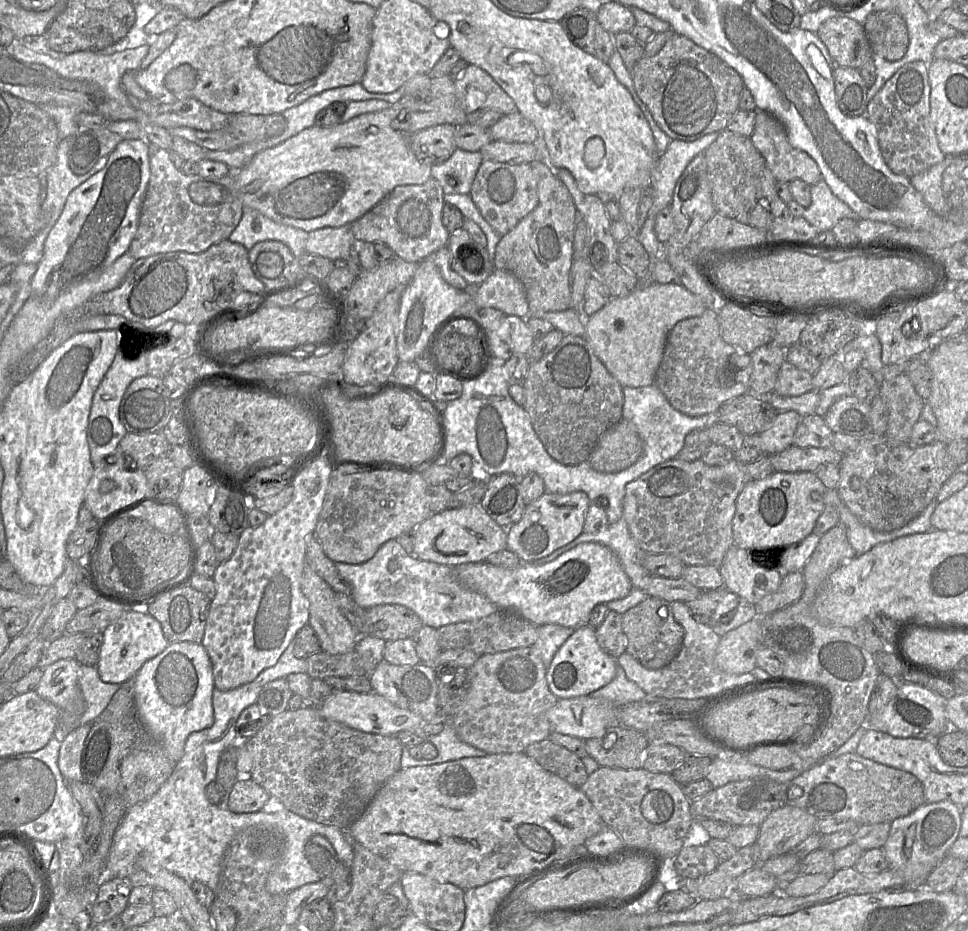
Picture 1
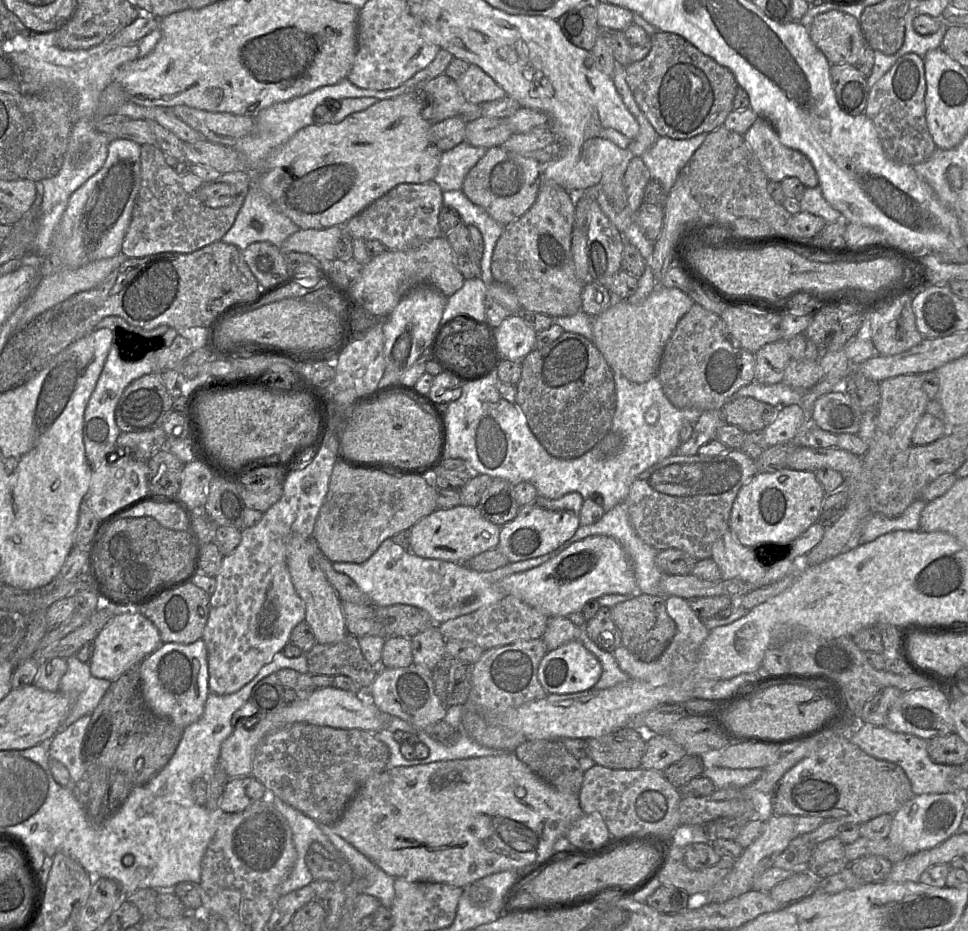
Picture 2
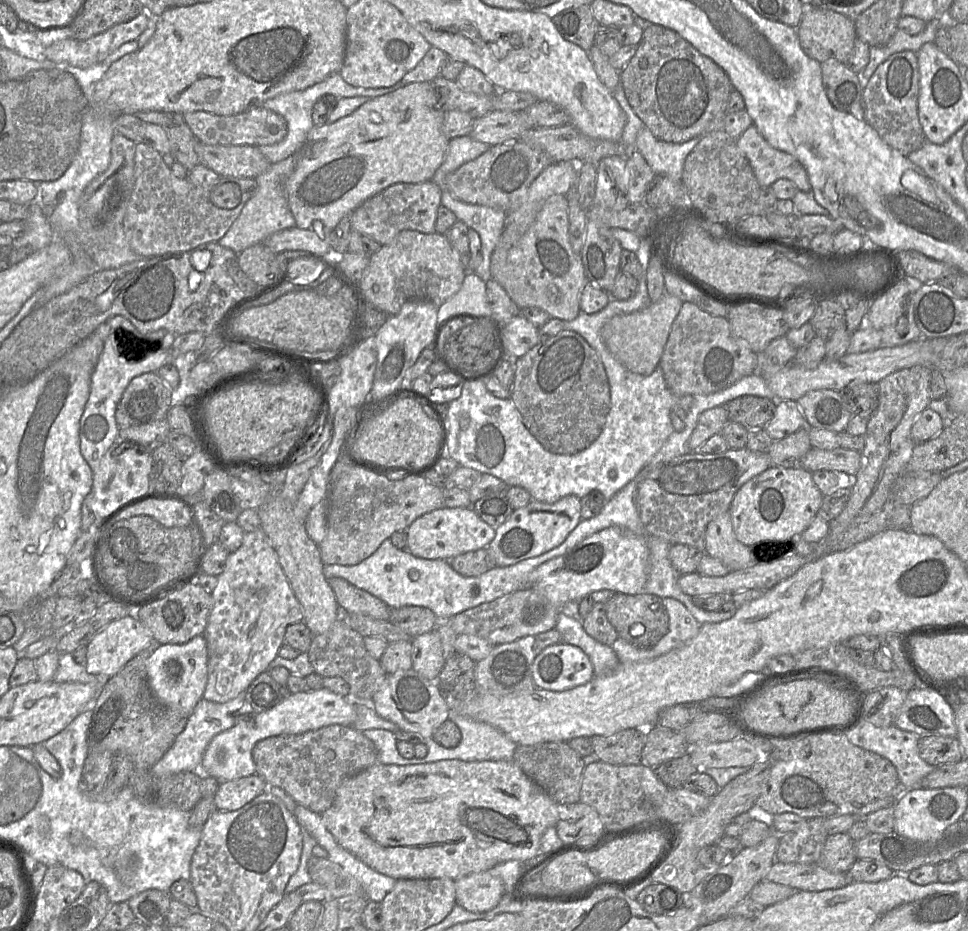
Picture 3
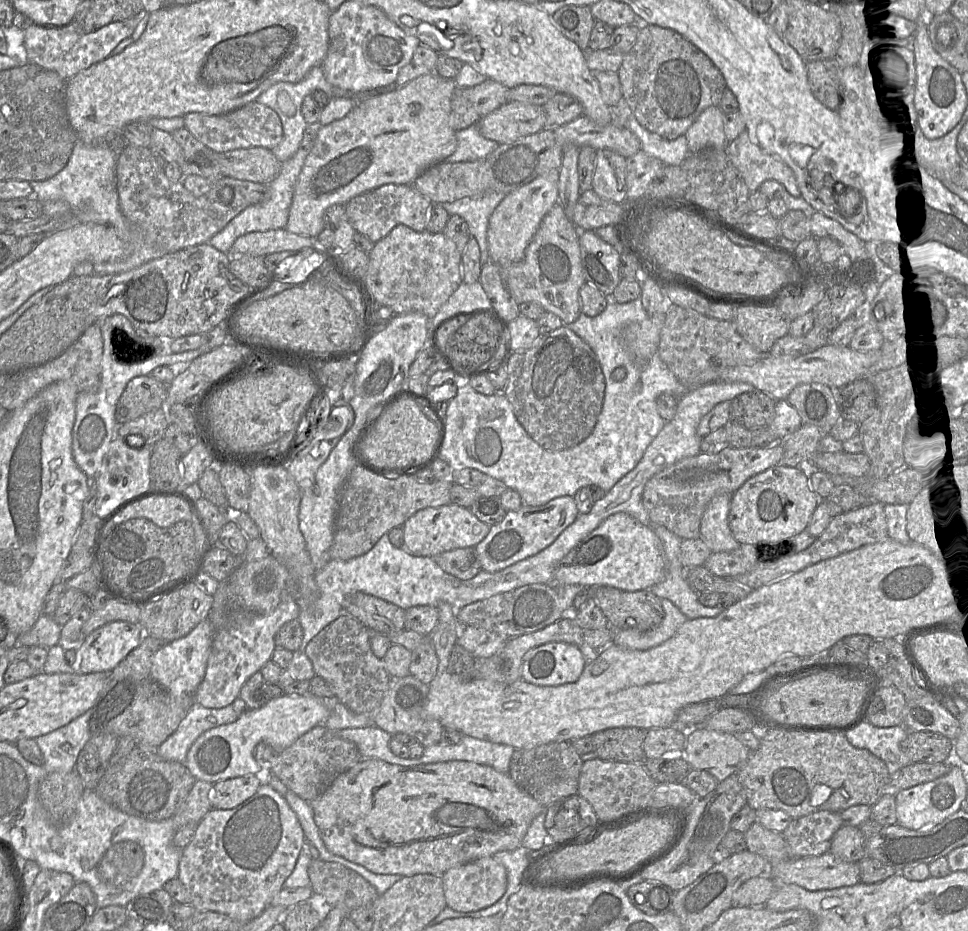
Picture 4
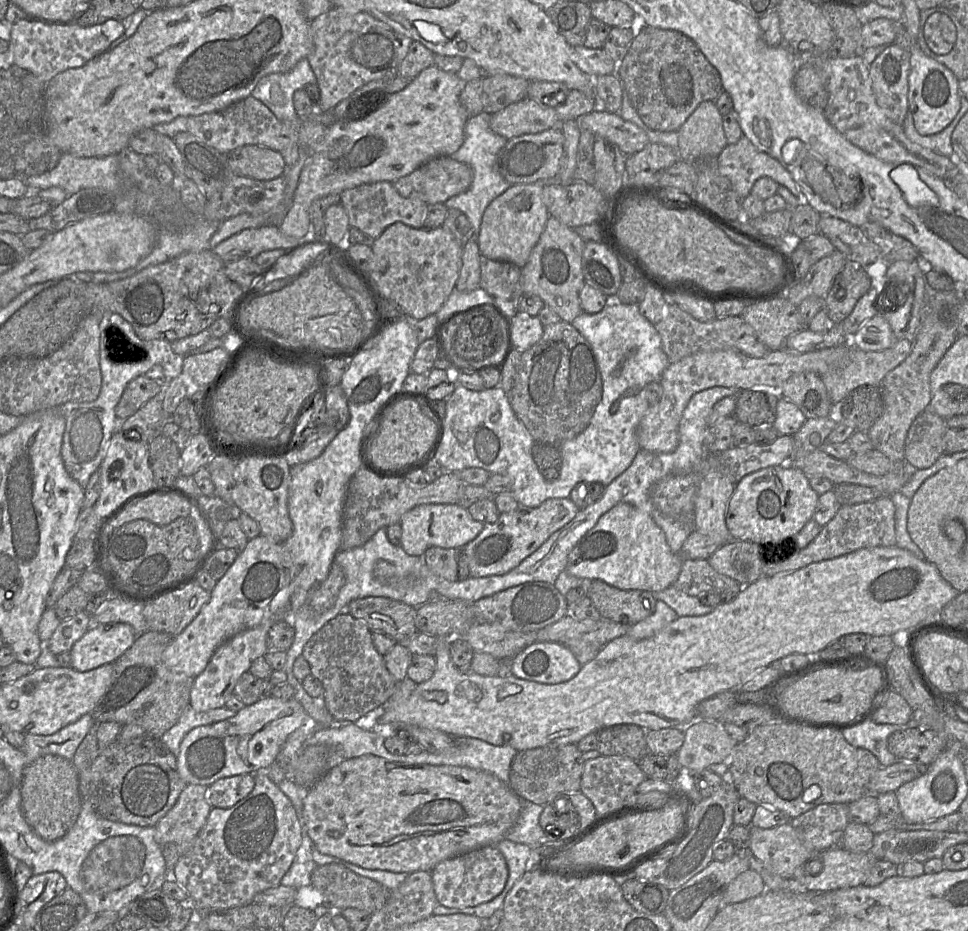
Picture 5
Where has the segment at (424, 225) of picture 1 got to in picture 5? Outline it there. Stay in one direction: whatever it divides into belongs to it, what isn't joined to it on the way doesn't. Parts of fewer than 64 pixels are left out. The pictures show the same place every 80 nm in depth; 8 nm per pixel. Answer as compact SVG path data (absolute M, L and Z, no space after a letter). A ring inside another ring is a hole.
M388 181L362 184L344 190L341 204L349 217L350 227L355 227L372 240L378 238L385 229L396 222L402 222L412 228L423 228L427 216L428 204L418 198L405 198Z

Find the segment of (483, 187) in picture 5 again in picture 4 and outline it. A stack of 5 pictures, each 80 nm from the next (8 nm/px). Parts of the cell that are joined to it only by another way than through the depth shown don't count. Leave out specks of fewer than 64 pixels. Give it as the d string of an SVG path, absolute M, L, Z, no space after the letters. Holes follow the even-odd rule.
M477 123L456 132L456 138L457 148L445 160L450 163L483 159L499 146L497 142L486 139L480 134ZM489 192L480 198L465 197L441 205L451 215L458 215L468 224L471 237L474 237L480 248L481 265L490 260L487 243L489 218L506 194Z

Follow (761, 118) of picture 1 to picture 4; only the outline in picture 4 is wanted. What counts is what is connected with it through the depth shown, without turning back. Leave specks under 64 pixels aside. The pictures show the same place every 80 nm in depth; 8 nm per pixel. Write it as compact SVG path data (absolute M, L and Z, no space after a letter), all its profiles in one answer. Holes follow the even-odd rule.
M745 130L729 142L726 154L742 176L750 193L766 180L776 180L793 196L802 196L792 169L779 157L764 152L751 142Z

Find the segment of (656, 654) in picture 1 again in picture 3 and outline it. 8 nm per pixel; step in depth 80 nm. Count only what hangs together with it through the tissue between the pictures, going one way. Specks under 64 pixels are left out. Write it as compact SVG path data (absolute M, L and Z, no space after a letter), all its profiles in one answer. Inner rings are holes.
M615 593L605 602L608 620L615 627L619 637L639 649L654 647L669 629L669 616L663 598L649 593L628 595Z

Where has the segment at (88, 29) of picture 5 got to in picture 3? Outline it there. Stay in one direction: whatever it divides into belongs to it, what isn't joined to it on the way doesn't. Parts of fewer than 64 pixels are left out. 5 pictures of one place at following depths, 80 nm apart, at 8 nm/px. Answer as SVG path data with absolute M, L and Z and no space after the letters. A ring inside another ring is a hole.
M143 7L141 13L133 19L116 24L111 28L86 40L78 40L72 37L65 38L51 44L45 49L44 57L56 64L68 64L72 67L86 68L102 62L110 53L123 43L137 39L146 29L149 22L148 10Z

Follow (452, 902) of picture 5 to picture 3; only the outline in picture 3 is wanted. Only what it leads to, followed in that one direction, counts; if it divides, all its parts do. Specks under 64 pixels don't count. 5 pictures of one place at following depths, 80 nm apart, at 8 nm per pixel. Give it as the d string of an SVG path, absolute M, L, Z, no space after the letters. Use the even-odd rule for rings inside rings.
M489 870L474 872L455 880L456 904L474 912L486 912L494 908L504 893L500 876Z

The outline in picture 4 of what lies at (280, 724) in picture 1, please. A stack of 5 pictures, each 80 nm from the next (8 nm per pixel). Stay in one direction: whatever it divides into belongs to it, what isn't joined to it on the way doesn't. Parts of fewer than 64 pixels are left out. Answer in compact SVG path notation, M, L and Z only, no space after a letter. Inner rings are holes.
M316 726L282 751L275 751L267 743L260 742L254 748L254 758L289 790L310 803L324 793L340 774L363 758L357 746L341 737L337 730Z

